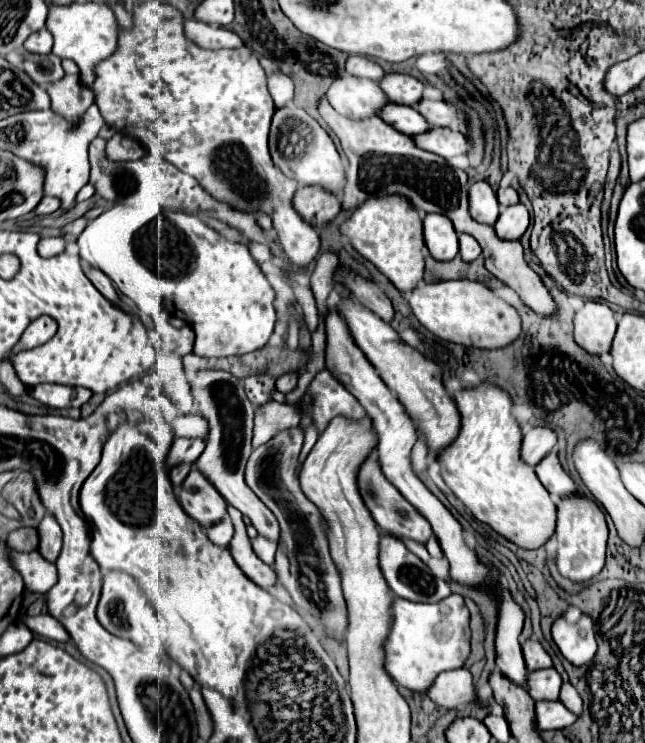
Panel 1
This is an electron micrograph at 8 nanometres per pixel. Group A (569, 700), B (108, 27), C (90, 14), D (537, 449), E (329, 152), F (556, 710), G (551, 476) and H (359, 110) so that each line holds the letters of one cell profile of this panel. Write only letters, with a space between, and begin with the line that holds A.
A
B C
D
E
F
G
H

